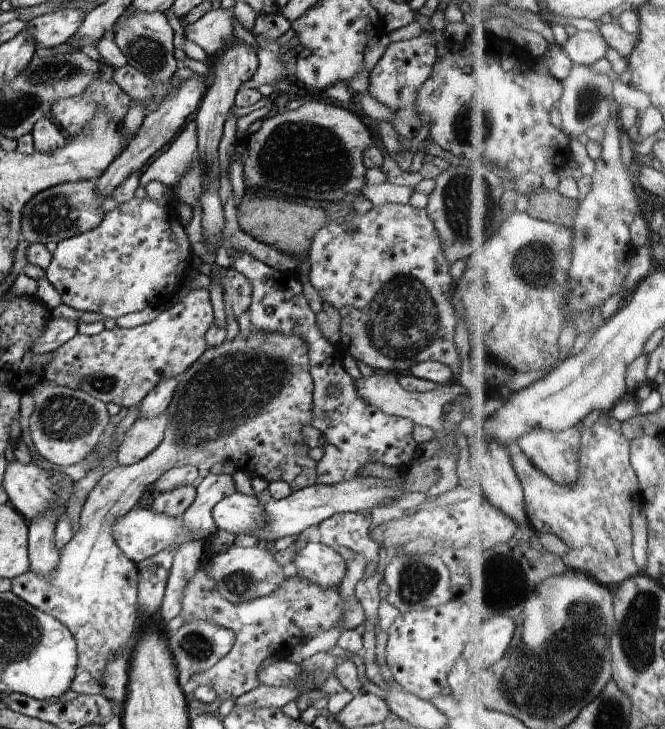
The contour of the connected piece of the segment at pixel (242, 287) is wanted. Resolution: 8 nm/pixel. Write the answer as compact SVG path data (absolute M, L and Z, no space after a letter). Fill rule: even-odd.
M220 270L218 272L219 284L224 289L224 307L226 318L232 316L238 319L242 314L249 310L251 306L251 285L247 277L233 270Z

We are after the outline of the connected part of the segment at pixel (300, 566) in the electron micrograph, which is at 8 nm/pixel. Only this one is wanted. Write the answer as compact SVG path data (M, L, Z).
M310 542L298 550L293 562L298 574L306 576L310 582L322 588L340 586L347 572L344 558L321 542Z

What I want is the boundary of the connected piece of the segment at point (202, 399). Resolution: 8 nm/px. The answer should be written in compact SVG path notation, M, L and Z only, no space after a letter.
M251 331L246 340L239 333L232 341L224 341L222 345L207 349L190 368L188 368L177 380L177 388L174 392L171 404L165 411L167 413L167 428L164 439L160 442L160 445L141 462L135 463L131 466L114 466L97 484L97 486L87 496L83 516L85 523L80 526L80 529L73 536L72 540L66 544L59 552L59 562L55 570L50 575L34 575L32 572L27 571L17 577L14 577L12 582L11 592L18 596L23 602L46 612L48 615L54 616L59 622L62 622L63 626L66 626L67 630L70 630L72 636L74 636L77 652L78 652L78 665L77 670L85 671L101 684L101 677L105 670L107 661L114 655L118 655L122 646L129 642L133 631L136 629L138 623L139 613L137 610L137 597L138 597L138 584L139 575L137 570L137 564L128 559L128 556L119 548L115 537L113 536L113 527L115 523L128 515L138 504L138 500L142 498L144 490L148 489L158 481L160 476L163 476L167 471L177 467L184 467L185 465L191 465L198 467L202 475L209 474L209 471L214 465L219 463L231 463L237 471L246 472L252 477L264 479L269 484L275 481L286 482L293 491L300 491L304 488L316 485L316 462L308 456L308 444L302 436L302 430L306 426L310 426L310 420L312 420L312 408L313 408L313 380L310 376L310 366L308 358L308 346L306 342L302 342L302 338L298 336L288 336L283 333L263 333L262 331Z

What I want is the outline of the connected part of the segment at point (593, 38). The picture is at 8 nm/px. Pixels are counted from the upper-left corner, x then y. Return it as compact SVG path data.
M602 28L599 30L580 31L565 45L573 61L592 66L610 54L613 49Z

